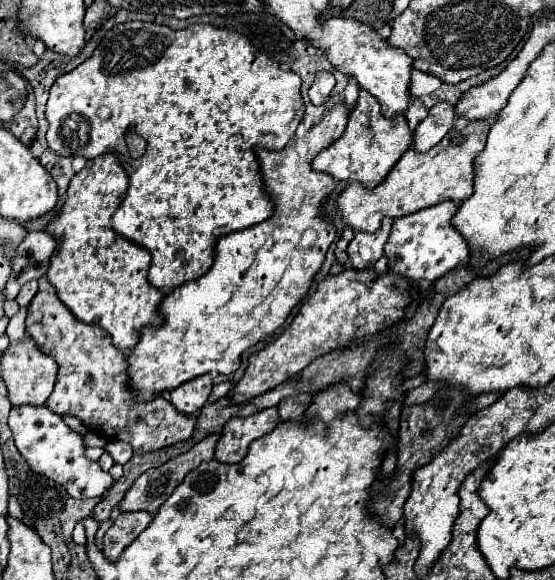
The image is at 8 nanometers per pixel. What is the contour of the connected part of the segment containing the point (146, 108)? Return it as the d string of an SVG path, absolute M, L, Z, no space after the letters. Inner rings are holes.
M124 22L124 24L114 26L102 38L98 48L94 50L94 54L86 62L76 66L66 76L60 76L52 84L50 98L46 102L46 120L50 124L46 140L48 140L48 146L60 156L70 156L70 158L82 156L86 160L94 160L98 154L108 152L108 154L114 154L118 158L118 162L122 164L122 168L126 170L126 174L130 178L130 188L128 188L126 198L122 200L122 204L118 206L118 210L112 218L112 228L118 234L126 236L128 240L148 248L148 252L152 254L152 268L148 270L148 280L154 288L176 288L178 284L184 284L186 280L194 280L194 278L198 278L210 270L210 266L214 262L216 242L224 234L242 230L246 226L254 226L258 222L268 220L274 214L274 200L268 196L268 192L264 188L260 164L258 164L258 158L254 154L254 146L284 148L288 144L288 140L294 138L294 132L298 128L298 122L302 120L302 116L304 116L304 102L300 96L300 76L290 72L290 70L282 70L276 60L258 52L246 36L232 32L232 30L226 30L226 28L214 28L210 24L194 24L194 26L184 28L184 30L172 30L168 26L150 24L150 22ZM130 130L134 130L138 136L142 136L148 142L146 154L138 160L132 160L128 150L126 150L124 134Z

